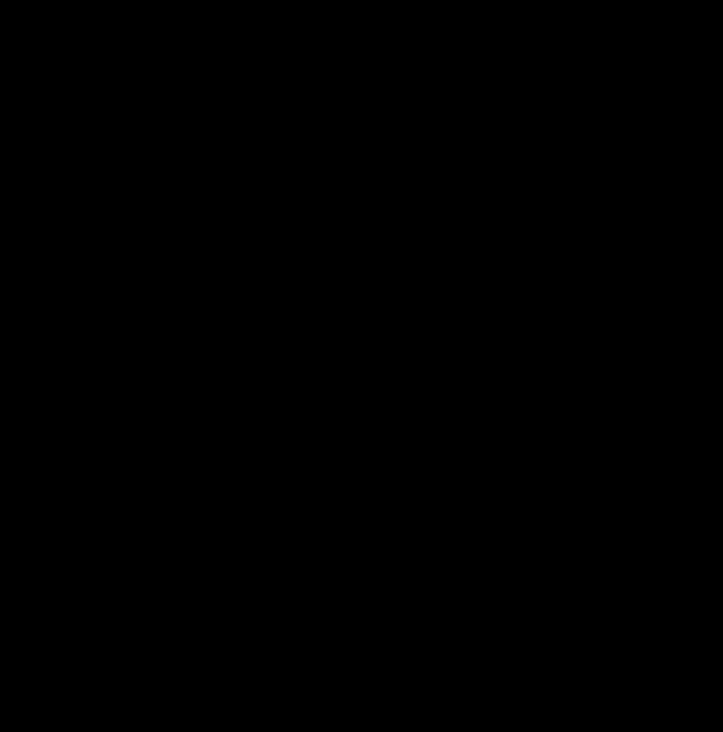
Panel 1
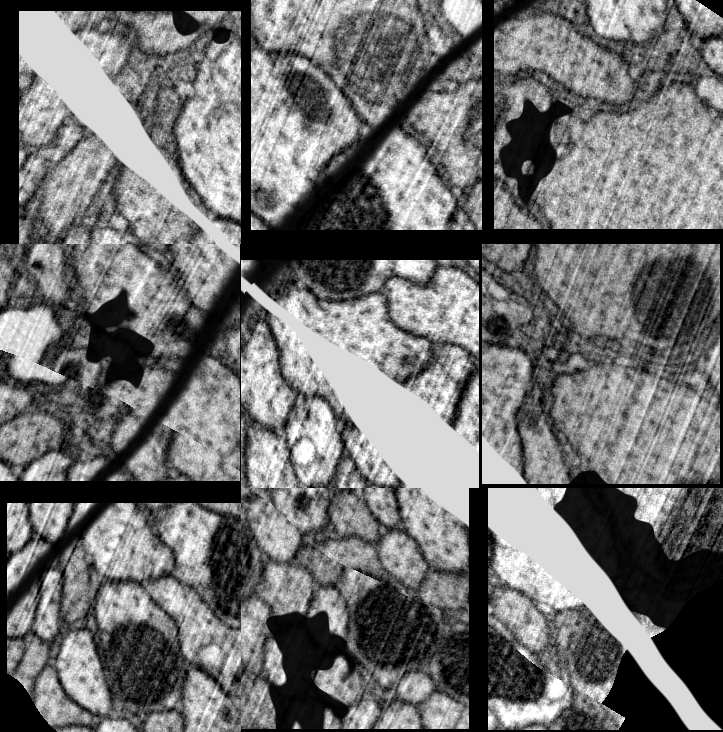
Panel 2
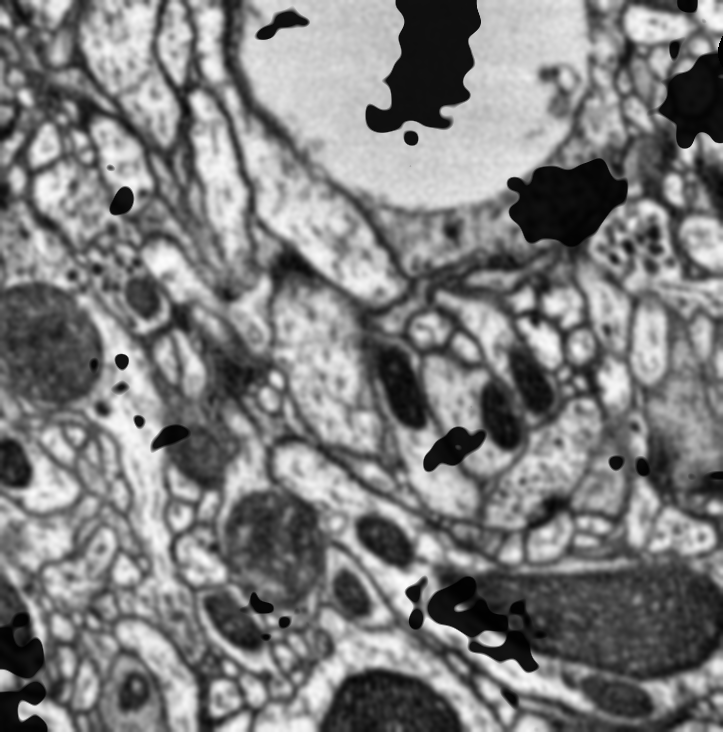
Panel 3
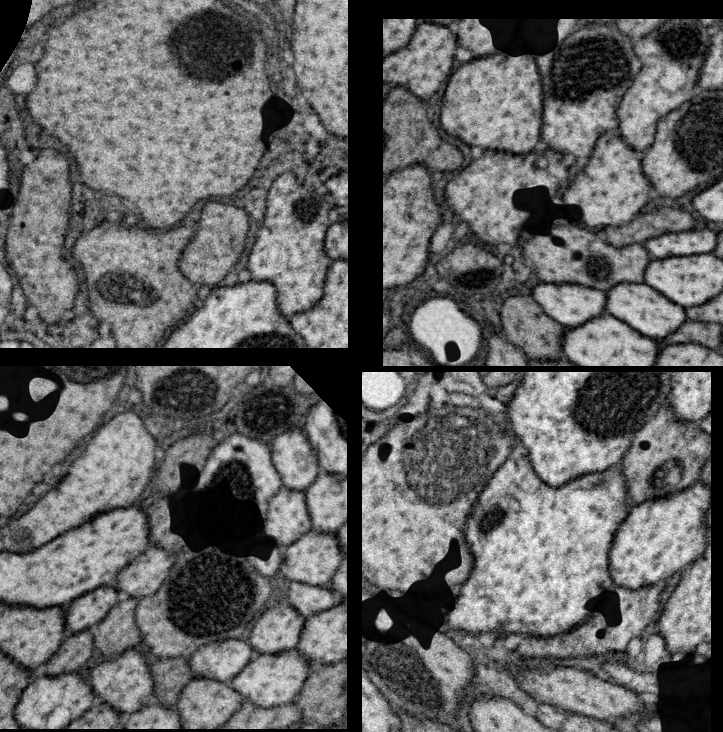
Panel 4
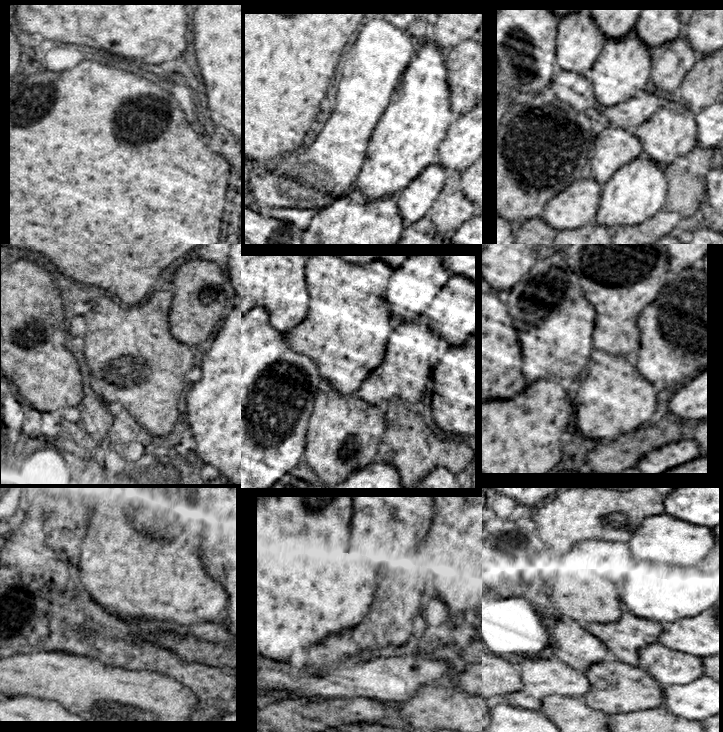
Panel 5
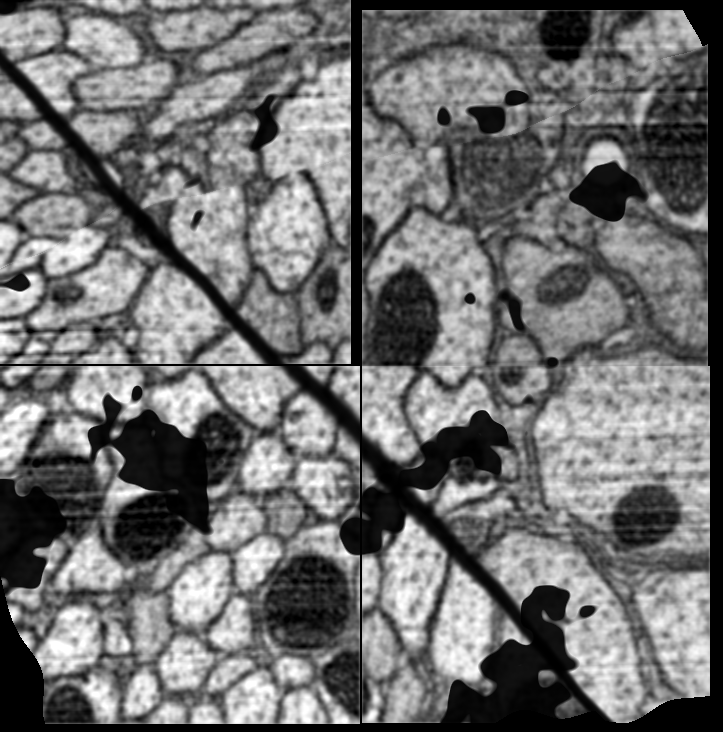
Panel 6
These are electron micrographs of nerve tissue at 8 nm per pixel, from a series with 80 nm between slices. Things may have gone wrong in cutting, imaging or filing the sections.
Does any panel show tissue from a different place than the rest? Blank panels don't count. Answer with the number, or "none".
3

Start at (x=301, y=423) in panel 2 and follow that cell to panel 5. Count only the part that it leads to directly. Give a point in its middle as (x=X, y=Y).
(x=412, y=288)

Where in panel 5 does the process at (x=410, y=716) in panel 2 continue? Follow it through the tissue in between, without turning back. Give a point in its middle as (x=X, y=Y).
(x=620, y=75)

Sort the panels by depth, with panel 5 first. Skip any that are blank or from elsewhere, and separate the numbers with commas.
5, 6, 4, 2

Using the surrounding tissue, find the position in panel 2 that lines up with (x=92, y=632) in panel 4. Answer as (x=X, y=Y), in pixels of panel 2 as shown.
(x=364, y=502)

